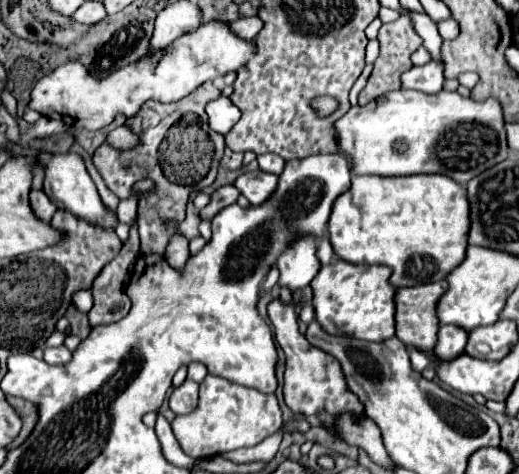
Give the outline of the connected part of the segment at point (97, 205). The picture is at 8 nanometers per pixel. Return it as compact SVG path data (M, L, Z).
M40 153L38 155L38 163L46 167L46 179L44 179L44 193L50 197L52 203L56 203L60 209L68 209L70 213L78 215L80 219L86 219L86 223L94 223L98 227L106 227L106 229L116 229L118 225L118 217L112 209L108 209L98 191L96 185L92 183L84 161L80 155L74 153Z

